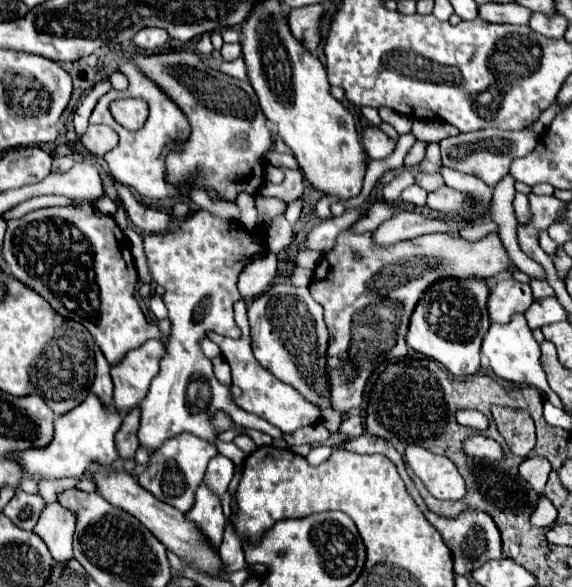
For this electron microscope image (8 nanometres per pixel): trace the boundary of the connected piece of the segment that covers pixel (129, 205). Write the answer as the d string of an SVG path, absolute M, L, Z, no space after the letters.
M119 188L119 196L121 196L123 204L125 204L129 220L139 230L143 230L145 234L149 234L149 232L167 232L171 218L165 212L159 212L155 208L147 208L147 206L139 204L135 200L135 196L127 188Z

